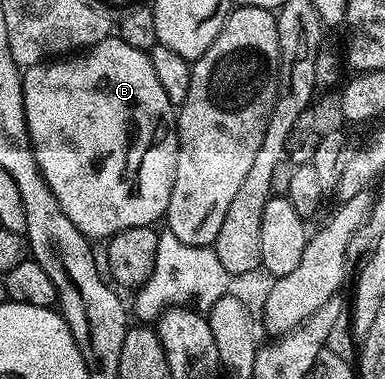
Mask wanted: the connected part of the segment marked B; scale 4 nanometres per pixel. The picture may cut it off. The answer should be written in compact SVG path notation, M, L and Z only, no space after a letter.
M116 35L104 37L99 44L92 46L84 55L73 55L68 59L53 59L48 63L28 66L21 78L21 94L23 95L29 141L33 144L39 171L43 175L43 179L47 179L55 199L59 199L67 219L71 219L71 223L75 223L75 227L79 227L82 235L90 239L96 239L96 237L108 239L127 227L153 225L164 218L171 199L171 191L175 187L177 118L174 105L167 99L163 87L159 87L159 78L156 77L155 70L151 67L151 59L146 50L131 47L131 43L123 43L123 39Z

